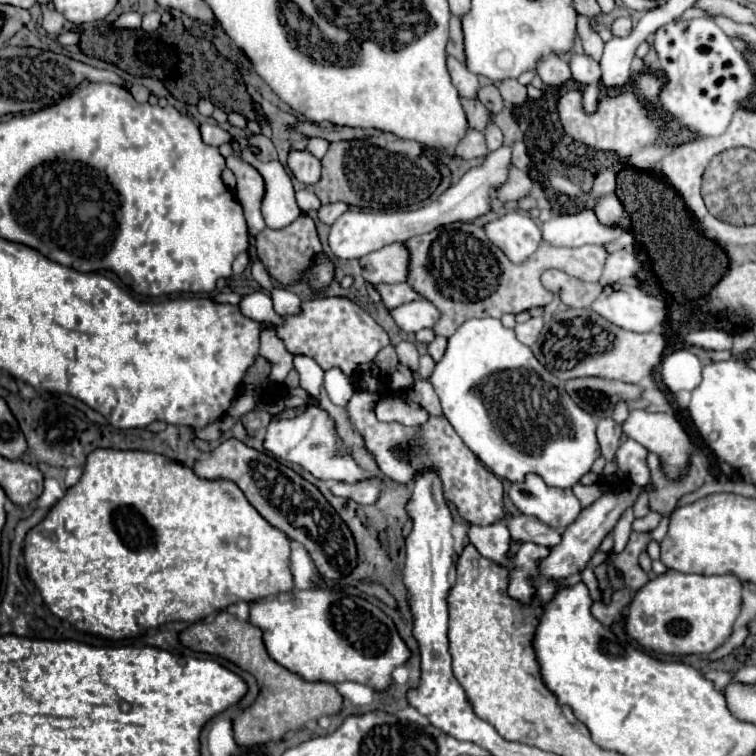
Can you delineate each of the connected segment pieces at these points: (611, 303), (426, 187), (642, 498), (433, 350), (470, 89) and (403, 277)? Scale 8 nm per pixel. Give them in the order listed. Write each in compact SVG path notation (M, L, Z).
M605 286L593 310L631 332L653 332L667 320L667 304L635 286Z
M383 132L375 138L365 140L349 140L349 142L331 142L327 154L321 160L321 180L315 184L315 194L321 202L345 202L353 208L371 208L371 210L397 210L415 206L427 200L437 184L441 182L441 174L437 166L423 154L421 144L413 140L401 140L393 134Z
M643 491L639 494L633 505L633 512L635 518L641 518L650 511L648 493Z
M437 336L437 338L429 344L429 354L431 354L435 360L443 358L445 350L447 350L447 338L443 338L443 336Z
M449 56L449 60L447 60L447 68L449 68L449 74L451 74L451 82L459 90L459 96L463 96L463 98L477 98L477 92L479 92L479 80L477 80L477 76L471 74L453 56Z
M395 242L391 246L383 246L361 258L363 276L365 280L373 284L407 282L407 262L409 260L411 260L411 254L405 244Z

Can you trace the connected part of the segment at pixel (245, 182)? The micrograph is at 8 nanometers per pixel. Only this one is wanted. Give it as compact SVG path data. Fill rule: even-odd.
M237 156L227 158L227 168L237 178L237 200L243 206L247 226L251 228L265 228L265 220L261 214L261 202L265 194L263 176L247 162L239 160Z

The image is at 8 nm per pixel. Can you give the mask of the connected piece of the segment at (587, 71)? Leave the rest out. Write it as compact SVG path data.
M571 56L571 74L573 80L581 84L583 88L583 108L585 112L593 114L599 106L601 96L601 68L599 64L589 56Z

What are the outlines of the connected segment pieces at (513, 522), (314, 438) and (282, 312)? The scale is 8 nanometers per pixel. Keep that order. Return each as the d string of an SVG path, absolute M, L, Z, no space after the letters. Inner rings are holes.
M525 514L511 516L507 520L507 526L509 526L511 538L517 542L535 542L547 548L553 548L561 542L561 534L555 528L547 526L545 522L539 522L539 518L531 518Z
M309 408L303 416L295 420L279 420L271 422L267 428L267 438L265 438L265 448L281 460L301 464L305 470L309 470L313 476L321 480L345 480L345 482L357 482L365 478L367 474L359 470L355 460L343 452L341 456L335 454L337 450L337 436L331 418L327 412L321 408Z
M271 290L273 308L279 316L299 316L301 314L301 300L297 294L289 290Z

